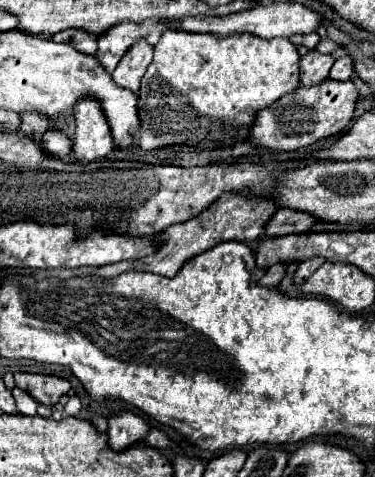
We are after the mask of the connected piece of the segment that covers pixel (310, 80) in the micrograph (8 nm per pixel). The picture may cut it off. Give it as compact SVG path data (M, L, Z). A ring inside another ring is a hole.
M307 51L301 57L301 85L311 87L327 79L333 63L335 63L333 55L323 55L319 51Z

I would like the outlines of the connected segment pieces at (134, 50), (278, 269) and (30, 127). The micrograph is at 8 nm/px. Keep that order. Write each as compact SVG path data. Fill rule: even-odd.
M139 39L129 51L121 57L121 63L113 71L113 81L125 89L139 91L141 77L145 75L149 63L153 59L153 47L145 43L145 39Z
M277 263L277 265L269 267L267 273L263 275L263 279L259 281L259 285L261 285L261 287L277 287L279 281L283 279L283 275L285 275L285 267L287 267L287 265L283 265L283 263Z
M21 113L21 127L19 131L21 133L37 133L37 135L43 135L49 127L51 127L51 121L39 113Z

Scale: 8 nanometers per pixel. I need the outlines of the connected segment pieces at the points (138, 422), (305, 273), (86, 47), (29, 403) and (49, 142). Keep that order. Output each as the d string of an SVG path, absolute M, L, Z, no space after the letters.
M117 409L113 415L107 415L107 427L109 445L117 451L129 447L129 443L143 441L149 431L147 421L125 409Z
M315 257L315 259L311 259L311 261L300 263L294 274L294 283L297 285L303 284L309 278L309 275L311 275L319 265L323 265L323 263L325 263L323 257Z
M67 29L67 31L55 33L53 41L57 41L57 43L69 43L77 51L81 51L81 53L89 53L89 55L97 53L97 35L89 35L85 31L69 31Z
M15 387L11 392L16 403L16 407L21 414L27 416L36 415L39 403L34 398L17 387Z
M47 131L41 137L41 147L55 159L65 159L71 153L71 141L63 131Z

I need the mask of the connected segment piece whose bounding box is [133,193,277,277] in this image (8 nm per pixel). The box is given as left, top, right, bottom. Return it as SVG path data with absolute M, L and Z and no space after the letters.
M225 193L221 199L217 199L209 211L201 211L197 217L177 223L173 227L167 227L161 235L155 237L155 251L139 261L133 261L133 271L151 271L161 273L165 277L175 277L181 267L195 255L205 253L207 249L213 249L221 241L239 241L239 243L251 243L263 235L263 225L271 219L271 215L277 211L277 205L263 197L257 199L251 195L239 195L239 193Z

